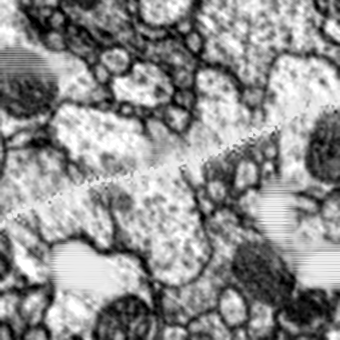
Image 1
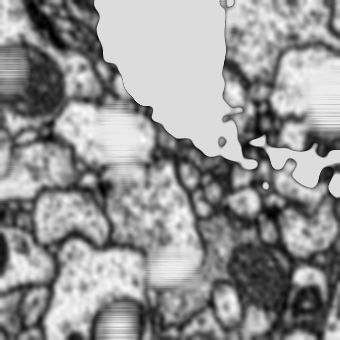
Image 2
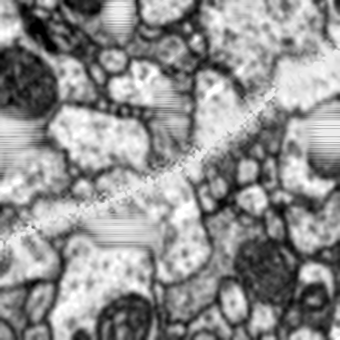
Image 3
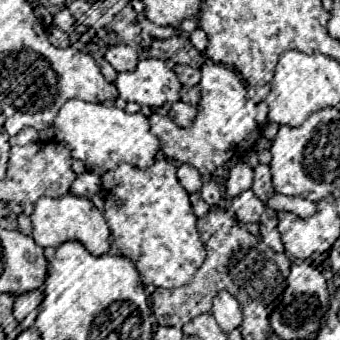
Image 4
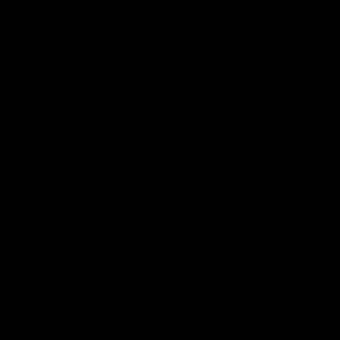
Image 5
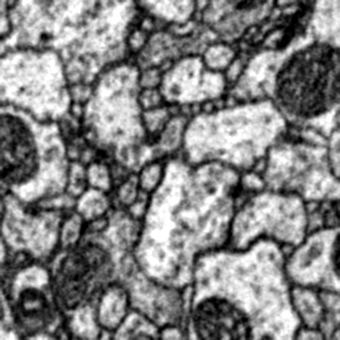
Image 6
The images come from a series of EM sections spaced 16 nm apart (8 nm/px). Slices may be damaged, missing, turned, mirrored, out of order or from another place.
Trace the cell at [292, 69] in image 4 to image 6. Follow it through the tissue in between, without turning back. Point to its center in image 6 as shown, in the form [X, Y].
[34, 80]

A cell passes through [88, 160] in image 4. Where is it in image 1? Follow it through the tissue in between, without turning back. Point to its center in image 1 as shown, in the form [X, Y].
[95, 140]

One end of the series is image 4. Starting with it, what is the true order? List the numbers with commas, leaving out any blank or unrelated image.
4, 1, 6, 3, 2

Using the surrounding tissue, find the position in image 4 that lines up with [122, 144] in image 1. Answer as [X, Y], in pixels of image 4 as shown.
[128, 141]

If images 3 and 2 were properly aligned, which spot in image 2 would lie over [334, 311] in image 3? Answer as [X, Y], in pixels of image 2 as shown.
[327, 315]

